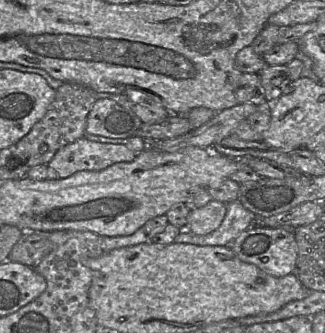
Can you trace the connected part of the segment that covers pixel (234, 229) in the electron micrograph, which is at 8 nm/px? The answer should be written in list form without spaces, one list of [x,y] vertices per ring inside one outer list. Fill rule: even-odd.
[[[239,200],[227,205],[227,213],[221,225],[206,235],[196,235],[186,229],[181,229],[175,243],[188,243],[199,246],[231,246],[234,239],[243,231],[249,229],[257,215],[246,209]]]

